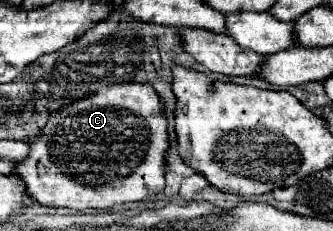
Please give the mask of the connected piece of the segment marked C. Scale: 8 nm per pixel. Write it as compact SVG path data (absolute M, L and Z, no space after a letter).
M118 83L102 87L98 93L50 113L38 139L30 139L30 155L16 167L16 175L20 175L26 183L30 197L42 205L108 209L128 201L142 201L164 191L168 147L168 119L156 89L148 83Z

